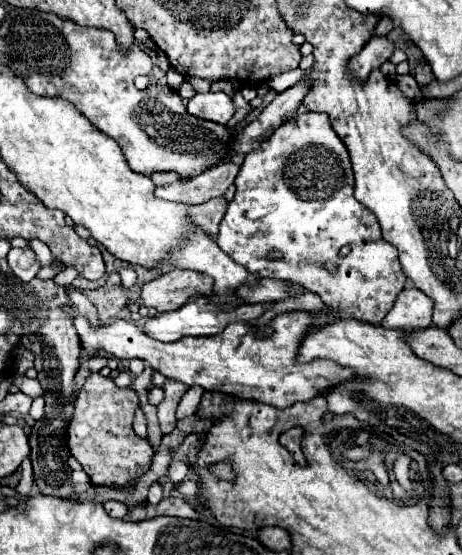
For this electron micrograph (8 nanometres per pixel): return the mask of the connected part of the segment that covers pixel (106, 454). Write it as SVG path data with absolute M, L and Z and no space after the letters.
M91 374L85 380L67 428L67 446L95 486L131 490L135 480L149 470L153 448L147 438L137 436L131 428L135 408L139 408L139 398L133 388L117 388L111 378L101 374Z

